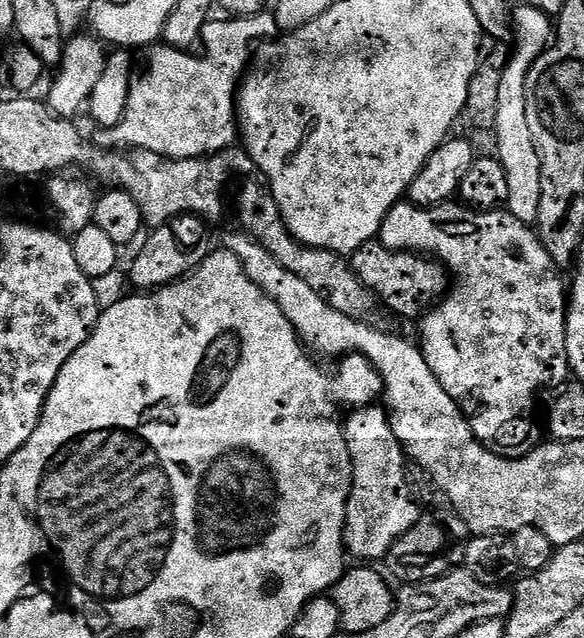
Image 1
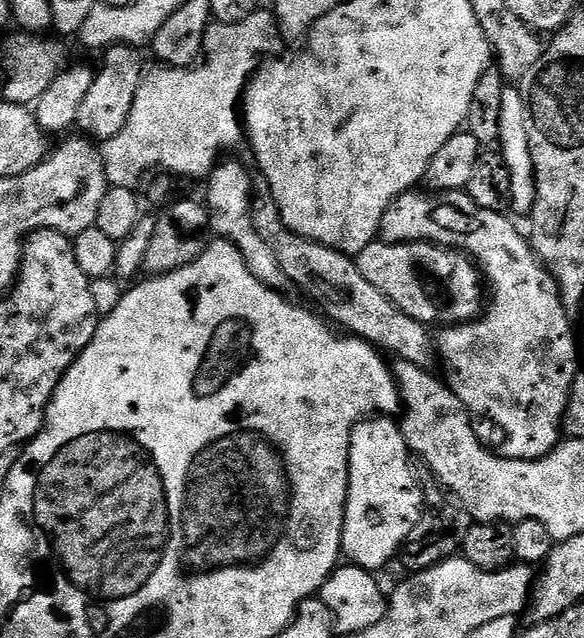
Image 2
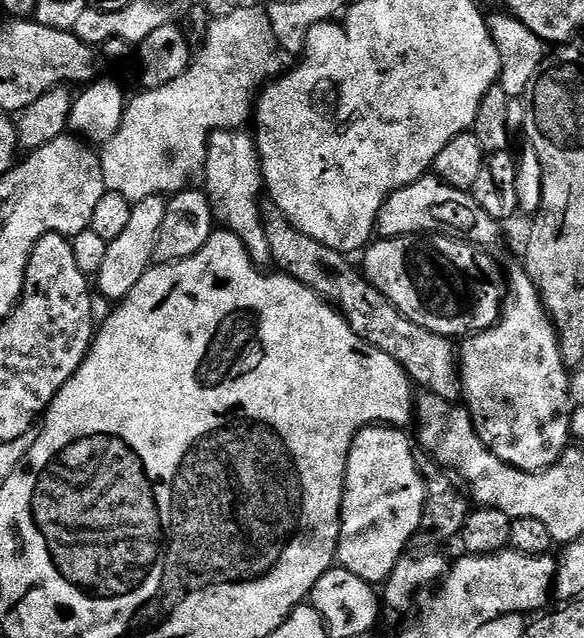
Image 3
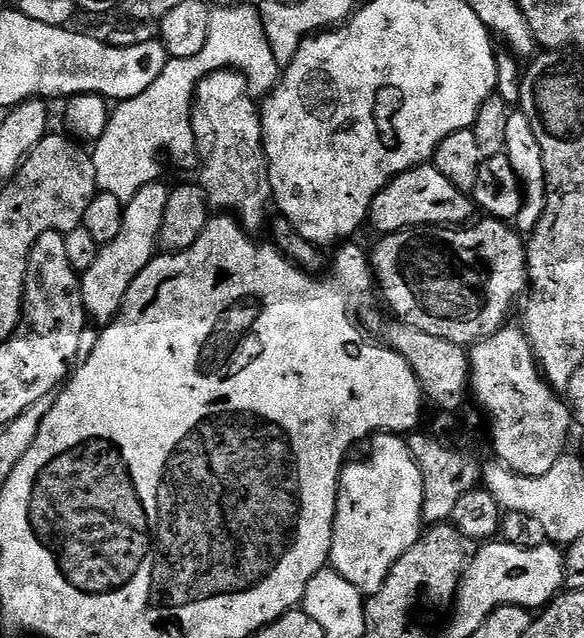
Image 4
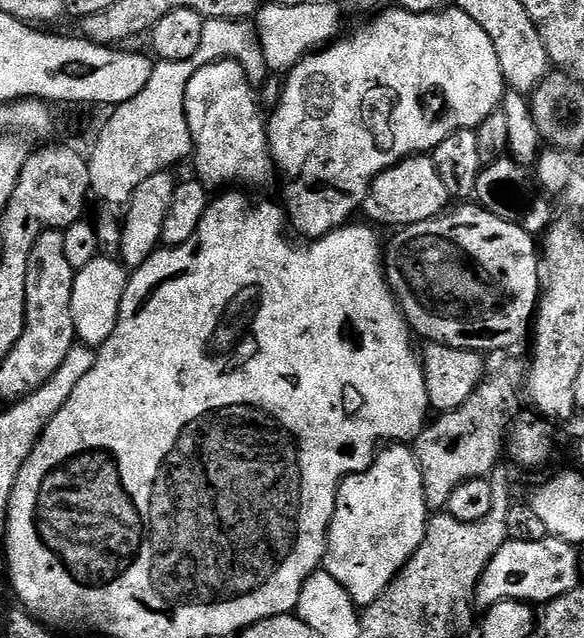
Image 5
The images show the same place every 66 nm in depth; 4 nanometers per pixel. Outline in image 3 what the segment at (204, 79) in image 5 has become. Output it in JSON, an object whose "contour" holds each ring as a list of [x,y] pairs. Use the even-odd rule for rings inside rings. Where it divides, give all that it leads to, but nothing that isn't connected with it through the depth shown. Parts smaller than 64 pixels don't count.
{"contour":[[[222,128],[209,136],[202,188],[208,193],[213,221],[223,231],[237,236],[253,262],[268,266],[273,259],[262,215],[262,197],[266,192],[264,176],[260,172],[260,152],[256,149],[253,133],[246,131]]]}

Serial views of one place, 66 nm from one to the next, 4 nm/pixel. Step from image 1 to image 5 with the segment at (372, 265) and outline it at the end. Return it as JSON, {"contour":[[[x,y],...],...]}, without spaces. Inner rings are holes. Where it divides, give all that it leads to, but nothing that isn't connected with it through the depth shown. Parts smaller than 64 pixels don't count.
{"contour":[[[460,202],[455,206],[449,207],[441,216],[435,216],[426,222],[418,222],[417,224],[401,227],[393,235],[397,236],[389,244],[387,241],[386,247],[382,252],[384,279],[392,287],[392,293],[396,296],[400,309],[404,311],[404,317],[408,320],[408,327],[417,337],[425,336],[425,341],[434,344],[445,344],[451,348],[465,348],[471,352],[481,354],[500,352],[503,348],[512,348],[515,344],[520,344],[523,340],[526,340],[534,324],[536,306],[540,303],[542,252],[538,247],[537,237],[527,233],[520,222],[506,222],[502,218],[494,218],[494,214],[490,214],[485,208],[480,207],[475,202]]]}

